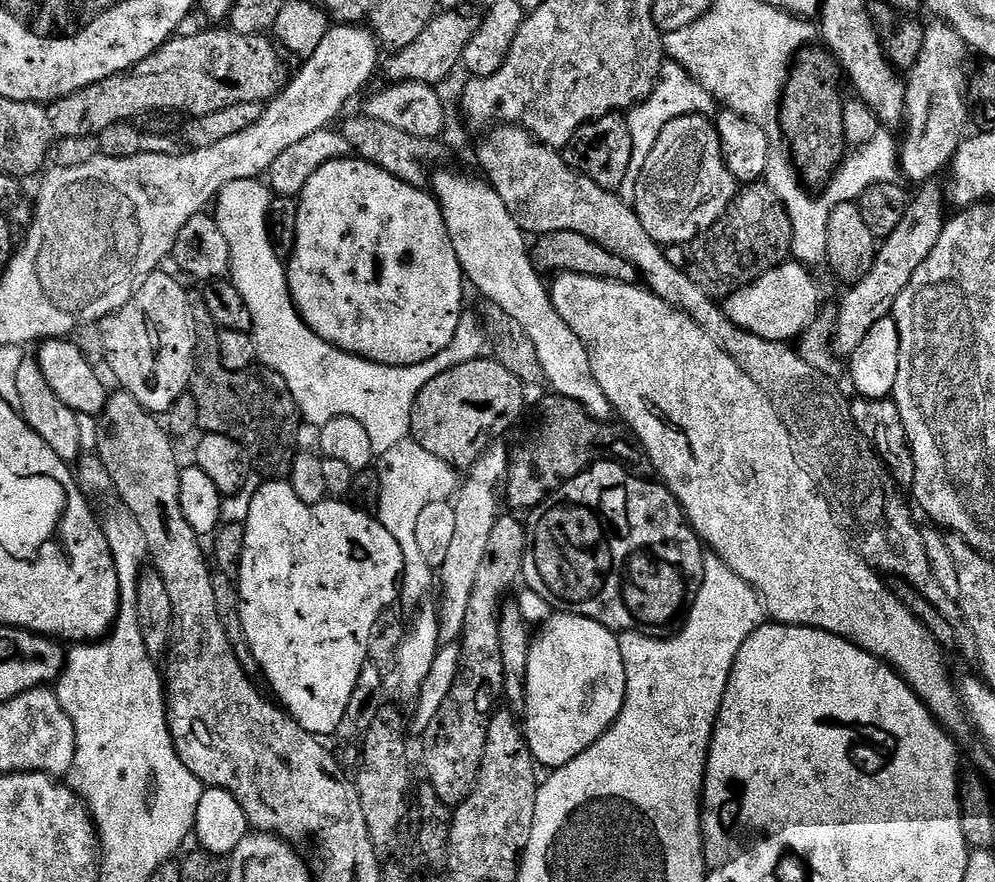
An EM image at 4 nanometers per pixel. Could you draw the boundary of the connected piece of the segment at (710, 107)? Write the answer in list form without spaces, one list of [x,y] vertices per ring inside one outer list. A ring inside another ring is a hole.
[[[665,62],[660,65],[660,76],[656,79],[656,85],[646,99],[637,104],[627,113],[628,129],[630,130],[630,142],[632,153],[630,154],[629,177],[634,178],[642,170],[654,142],[658,142],[658,134],[674,122],[674,118],[683,116],[707,116],[715,117],[718,111],[716,99],[707,92],[697,80],[677,64]]]

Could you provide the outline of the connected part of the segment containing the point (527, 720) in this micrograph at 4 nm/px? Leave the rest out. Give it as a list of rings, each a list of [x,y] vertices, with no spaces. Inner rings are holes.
[[[573,612],[554,614],[539,625],[530,646],[530,666],[526,666],[526,710],[522,714],[522,727],[532,759],[541,769],[566,766],[566,762],[578,758],[582,750],[594,746],[618,718],[625,698],[626,666],[622,662],[617,633]]]

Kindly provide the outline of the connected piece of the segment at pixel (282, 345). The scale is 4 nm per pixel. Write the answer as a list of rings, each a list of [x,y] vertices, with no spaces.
[[[243,180],[230,182],[214,201],[216,221],[222,234],[226,234],[226,246],[230,248],[230,281],[240,295],[237,296],[239,303],[246,309],[250,335],[256,344],[256,359],[263,367],[282,374],[307,423],[309,420],[313,426],[319,426],[339,416],[354,418],[354,422],[360,423],[366,434],[370,434],[373,453],[390,450],[390,446],[398,446],[398,442],[409,439],[412,407],[422,386],[434,382],[438,374],[454,366],[485,355],[484,325],[475,311],[461,312],[458,330],[446,350],[434,354],[434,358],[426,358],[426,362],[401,368],[363,360],[327,344],[309,330],[292,303],[285,261],[280,261],[268,237],[268,207],[272,200],[273,193],[260,180]]]

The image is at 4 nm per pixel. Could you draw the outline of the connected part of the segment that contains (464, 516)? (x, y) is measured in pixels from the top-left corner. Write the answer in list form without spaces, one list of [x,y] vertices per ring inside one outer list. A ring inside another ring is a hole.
[[[496,442],[488,447],[479,460],[467,469],[468,481],[459,485],[454,496],[455,529],[452,545],[446,553],[446,562],[438,569],[438,592],[444,597],[438,603],[440,614],[440,639],[444,644],[454,644],[464,633],[466,606],[470,606],[470,590],[474,590],[474,578],[478,578],[478,565],[486,554],[490,530],[502,512],[501,488],[508,479],[509,449]]]

